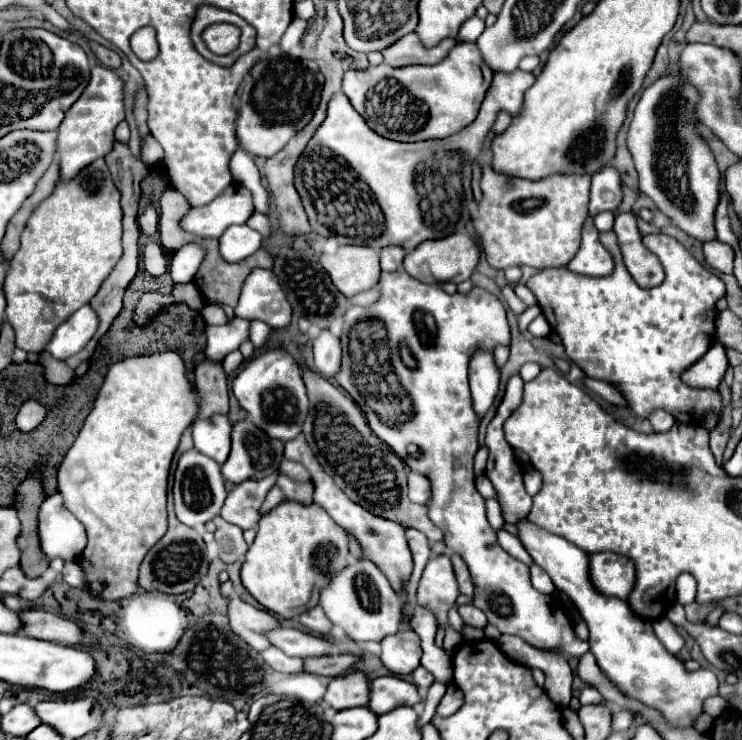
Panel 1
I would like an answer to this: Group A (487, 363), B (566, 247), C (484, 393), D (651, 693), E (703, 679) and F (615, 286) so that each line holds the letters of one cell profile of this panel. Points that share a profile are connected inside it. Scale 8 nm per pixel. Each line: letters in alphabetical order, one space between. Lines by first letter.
A C
B
D E
F

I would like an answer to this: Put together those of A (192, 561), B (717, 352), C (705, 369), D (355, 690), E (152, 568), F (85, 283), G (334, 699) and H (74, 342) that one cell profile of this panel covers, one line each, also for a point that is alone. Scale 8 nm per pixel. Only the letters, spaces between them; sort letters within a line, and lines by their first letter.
A E
B C
D G
F
H

